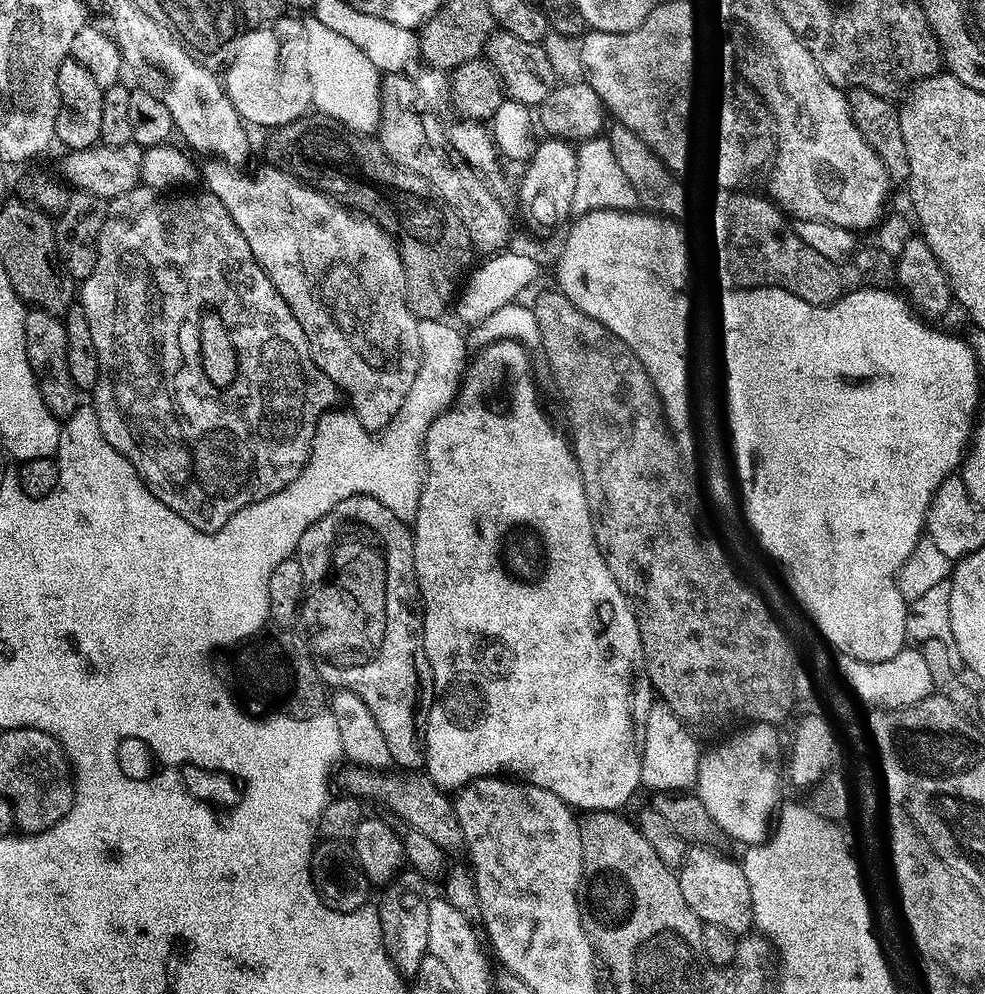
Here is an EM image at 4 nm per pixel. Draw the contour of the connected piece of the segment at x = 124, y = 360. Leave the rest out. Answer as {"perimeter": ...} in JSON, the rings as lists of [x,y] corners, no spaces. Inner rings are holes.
{"perimeter":[[[141,186],[107,201],[106,222],[102,222],[96,247],[98,262],[94,262],[94,274],[79,285],[78,303],[84,308],[86,322],[90,322],[90,338],[94,338],[94,350],[98,354],[100,373],[94,389],[94,411],[106,442],[132,463],[148,489],[163,504],[170,506],[174,514],[190,522],[194,530],[211,534],[222,530],[238,510],[253,504],[254,498],[266,500],[266,494],[273,496],[274,490],[282,492],[288,489],[290,482],[282,476],[282,458],[298,458],[296,462],[300,462],[300,458],[308,458],[318,422],[335,405],[332,403],[338,397],[338,389],[312,360],[310,346],[306,342],[306,334],[302,334],[302,326],[298,326],[298,318],[294,318],[290,306],[286,306],[270,278],[266,278],[262,266],[258,266],[250,250],[250,242],[242,238],[242,230],[234,226],[234,218],[230,218],[226,206],[222,206],[212,192],[199,191],[172,196],[176,194]]]}

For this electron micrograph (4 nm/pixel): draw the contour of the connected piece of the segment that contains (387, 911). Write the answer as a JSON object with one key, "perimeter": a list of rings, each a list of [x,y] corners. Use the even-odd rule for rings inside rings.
{"perimeter":[[[413,870],[401,871],[400,875],[383,889],[384,897],[378,903],[382,938],[386,954],[392,965],[401,974],[415,973],[422,958],[428,955],[428,939],[430,938],[429,897],[423,896],[425,877]]]}

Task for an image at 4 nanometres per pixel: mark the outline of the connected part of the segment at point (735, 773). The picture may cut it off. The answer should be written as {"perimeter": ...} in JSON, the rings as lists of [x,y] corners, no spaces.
{"perimeter":[[[771,724],[744,726],[737,732],[740,733],[730,737],[725,744],[709,752],[707,749],[701,755],[694,792],[700,797],[703,812],[714,818],[725,837],[729,836],[743,846],[751,846],[765,841],[770,821],[778,808],[780,778],[782,782],[781,773],[780,776],[776,773],[776,763],[782,760],[780,736]]]}

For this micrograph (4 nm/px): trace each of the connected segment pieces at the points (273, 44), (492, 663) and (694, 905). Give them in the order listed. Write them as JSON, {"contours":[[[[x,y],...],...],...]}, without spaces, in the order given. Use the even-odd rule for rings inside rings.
{"contours":[[[[283,16],[269,25],[256,26],[247,29],[236,38],[233,50],[224,73],[224,85],[227,96],[234,108],[245,120],[245,123],[256,126],[266,126],[272,130],[296,119],[301,119],[311,109],[313,91],[306,71],[307,33],[303,21],[297,17]]],[[[496,340],[492,344],[483,345],[480,353],[473,355],[467,361],[462,379],[456,390],[456,397],[444,412],[430,422],[424,439],[424,455],[422,467],[424,470],[424,485],[420,487],[420,501],[418,502],[418,514],[414,521],[412,532],[412,545],[414,546],[414,570],[416,581],[420,587],[420,602],[424,610],[424,649],[426,658],[430,662],[432,671],[432,684],[436,687],[436,694],[430,706],[430,714],[426,722],[426,742],[424,743],[424,768],[426,775],[431,778],[439,788],[445,790],[459,790],[472,780],[481,780],[484,776],[500,776],[507,774],[512,778],[519,778],[523,783],[533,784],[542,790],[550,790],[550,794],[558,794],[562,802],[566,802],[572,809],[581,810],[588,814],[612,814],[615,808],[620,808],[632,796],[635,788],[641,787],[640,783],[640,748],[638,747],[638,720],[632,717],[632,667],[637,667],[640,651],[637,649],[636,629],[633,627],[632,616],[628,614],[624,599],[618,591],[618,582],[614,582],[614,574],[610,574],[610,566],[606,566],[604,553],[600,551],[590,506],[586,502],[586,486],[582,482],[582,474],[578,470],[576,456],[572,452],[572,445],[569,437],[563,431],[552,425],[550,417],[544,413],[540,405],[540,392],[536,389],[536,380],[532,377],[532,360],[529,349],[520,344],[517,340]]],[[[692,846],[685,851],[678,877],[686,905],[704,924],[713,924],[733,934],[744,934],[753,927],[752,903],[746,886],[744,869],[727,860],[712,846]],[[748,928],[748,929],[747,929]]]]}

